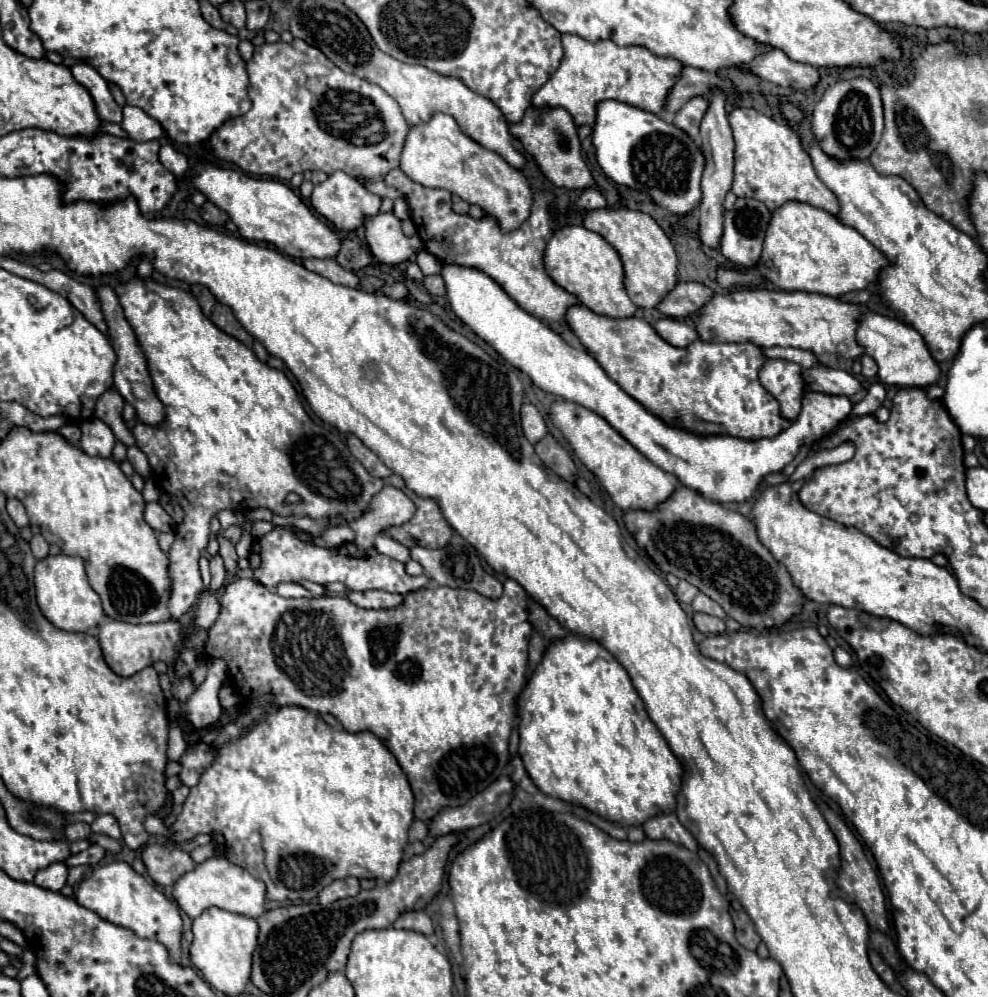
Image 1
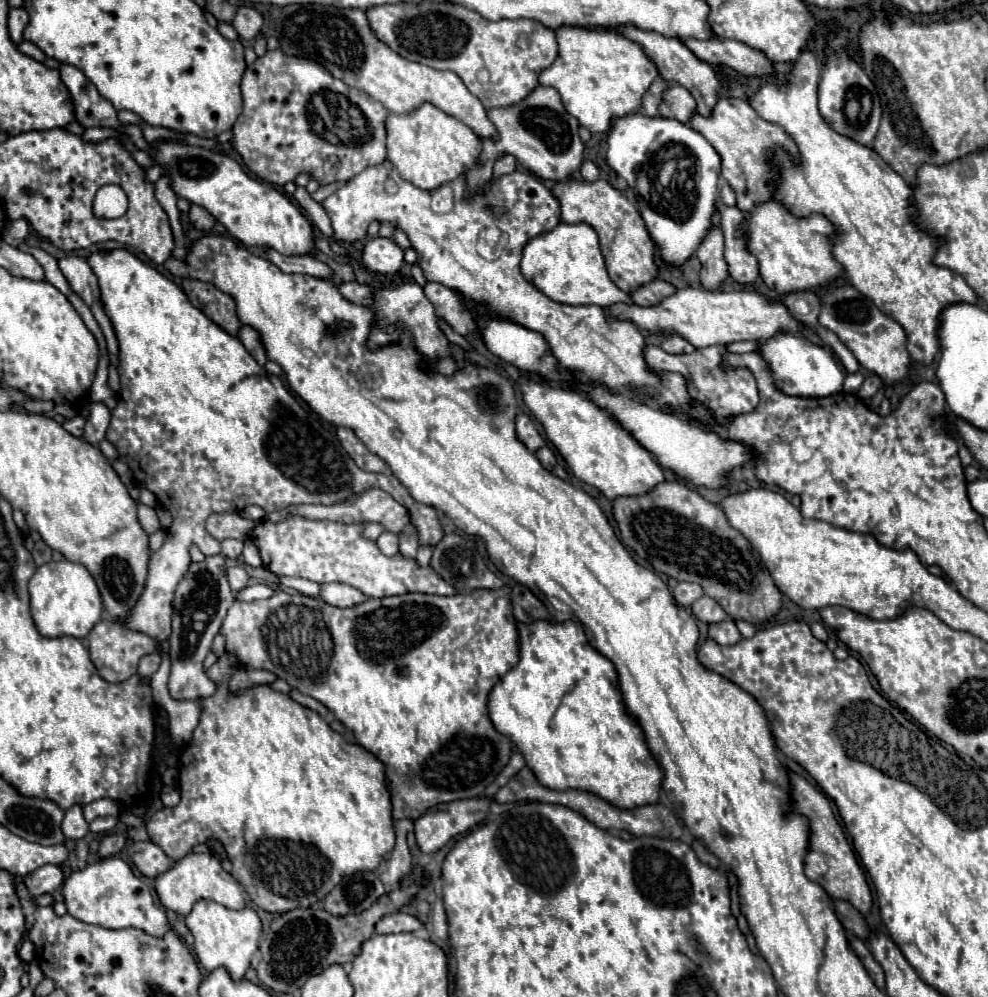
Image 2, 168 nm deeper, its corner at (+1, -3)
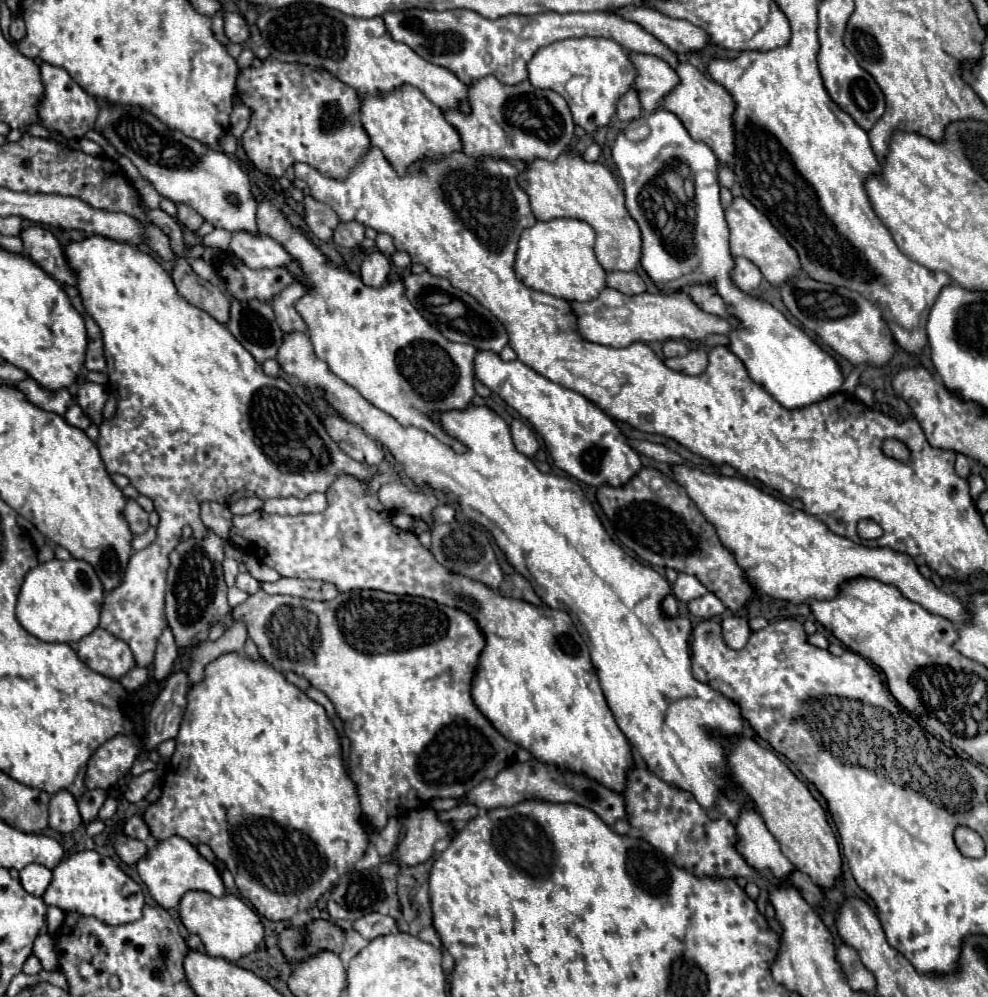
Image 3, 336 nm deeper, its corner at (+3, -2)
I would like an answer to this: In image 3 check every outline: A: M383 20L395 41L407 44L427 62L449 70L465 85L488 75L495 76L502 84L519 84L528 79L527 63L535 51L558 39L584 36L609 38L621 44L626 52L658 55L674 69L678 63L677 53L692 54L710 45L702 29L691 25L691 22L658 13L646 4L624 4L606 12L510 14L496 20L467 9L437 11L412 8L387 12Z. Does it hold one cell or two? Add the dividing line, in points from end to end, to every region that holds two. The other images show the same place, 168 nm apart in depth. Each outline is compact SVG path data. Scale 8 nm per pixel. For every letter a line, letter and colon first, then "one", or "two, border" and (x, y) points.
A: two, border (609, 11), (637, 24), (676, 54)

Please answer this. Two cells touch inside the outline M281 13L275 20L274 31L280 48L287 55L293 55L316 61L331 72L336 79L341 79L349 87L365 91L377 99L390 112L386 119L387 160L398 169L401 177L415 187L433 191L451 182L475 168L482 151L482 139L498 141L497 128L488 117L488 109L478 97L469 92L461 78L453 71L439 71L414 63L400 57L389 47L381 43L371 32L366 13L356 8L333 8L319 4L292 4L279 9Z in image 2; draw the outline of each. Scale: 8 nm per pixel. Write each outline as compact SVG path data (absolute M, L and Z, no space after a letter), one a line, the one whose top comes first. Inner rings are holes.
M292 4L282 7L278 12L281 15L277 19L273 17L272 22L275 20L277 32L274 31L274 34L285 54L316 61L325 69L328 69L336 79L341 79L349 87L356 87L361 89L361 91L365 91L367 95L383 103L390 113L405 115L412 113L424 103L431 103L439 110L447 113L447 115L451 115L451 117L455 117L455 119L465 123L481 140L492 139L495 142L498 141L497 128L488 117L488 109L481 104L478 97L469 92L469 89L465 87L465 83L461 81L461 78L456 73L453 73L453 71L439 71L432 69L432 67L421 65L421 63L408 61L397 55L393 50L389 50L389 47L381 43L375 37L375 34L371 32L366 13L363 10L333 8L319 4Z
M424 103L421 107L405 115L390 113L386 119L387 128L387 160L398 169L401 177L410 181L415 187L425 191L433 191L451 182L464 173L475 168L479 163L482 151L482 140L475 135L465 123L447 115L431 103Z

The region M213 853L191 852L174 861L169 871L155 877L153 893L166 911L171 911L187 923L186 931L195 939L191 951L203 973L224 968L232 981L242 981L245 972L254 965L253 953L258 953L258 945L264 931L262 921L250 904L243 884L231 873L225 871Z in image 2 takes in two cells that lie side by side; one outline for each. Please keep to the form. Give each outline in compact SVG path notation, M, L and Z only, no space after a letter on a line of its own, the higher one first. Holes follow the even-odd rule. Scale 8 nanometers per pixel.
M191 852L185 857L174 861L169 871L155 877L152 882L153 893L157 901L166 911L171 911L181 918L187 918L197 901L215 901L231 910L241 910L250 905L248 894L243 884L231 873L225 871L219 859L213 853L196 854Z
M201 900L195 903L187 918L182 923L187 923L186 931L195 939L191 951L203 973L208 974L215 969L224 968L229 973L232 981L242 981L245 972L254 965L251 962L253 953L258 953L258 945L264 931L262 921L257 916L255 908L250 904L241 910L231 910L215 901Z

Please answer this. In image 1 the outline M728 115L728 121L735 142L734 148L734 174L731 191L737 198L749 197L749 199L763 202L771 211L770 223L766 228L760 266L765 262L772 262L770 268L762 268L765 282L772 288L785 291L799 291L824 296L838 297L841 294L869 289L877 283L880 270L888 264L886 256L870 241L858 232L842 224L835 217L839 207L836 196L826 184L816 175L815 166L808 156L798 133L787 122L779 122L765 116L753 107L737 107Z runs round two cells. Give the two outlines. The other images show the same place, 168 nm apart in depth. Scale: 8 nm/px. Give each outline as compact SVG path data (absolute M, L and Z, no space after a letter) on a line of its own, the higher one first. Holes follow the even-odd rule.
M737 107L727 115L735 142L731 191L737 198L758 200L770 211L786 202L798 201L822 208L832 215L838 214L836 196L816 175L812 159L791 125L765 116L753 107Z
M798 201L786 202L780 208L771 211L770 223L766 228L766 237L764 237L760 256L760 266L764 267L763 264L768 260L772 262L772 266L766 270L762 268L762 273L766 283L769 284L769 280L772 282L770 284L772 288L833 297L871 288L877 283L880 270L888 264L886 256L883 256L882 252L856 228L842 224L835 215L829 214L822 208Z

